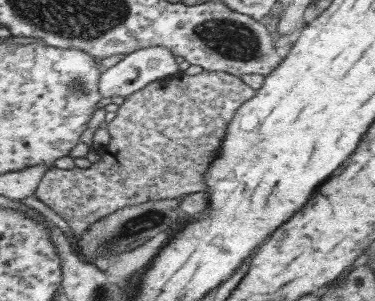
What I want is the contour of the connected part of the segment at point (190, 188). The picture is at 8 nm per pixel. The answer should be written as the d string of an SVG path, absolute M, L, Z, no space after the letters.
M201 71L196 75L178 72L161 82L149 82L125 97L115 111L114 118L106 122L108 143L93 149L98 158L101 158L100 161L92 163L88 168L73 167L69 170L52 165L40 179L32 195L58 214L74 235L79 235L90 223L123 206L202 192L205 190L203 174L217 155L228 121L236 109L252 98L254 93L255 90L242 83L238 77L220 71Z

